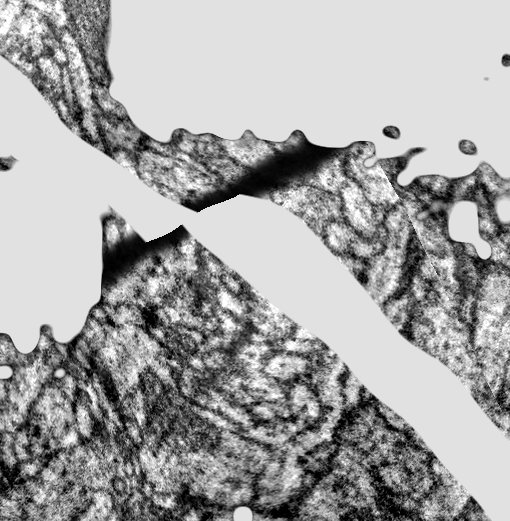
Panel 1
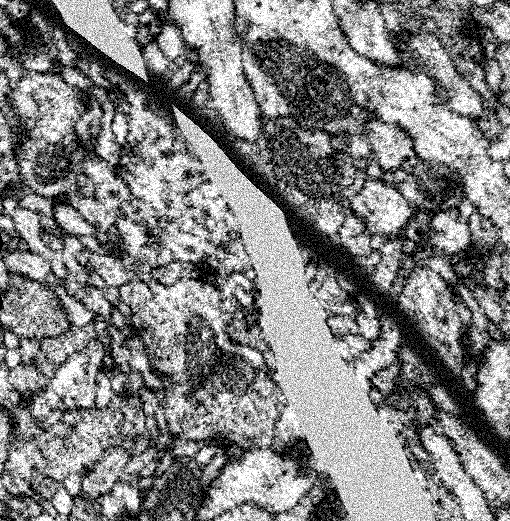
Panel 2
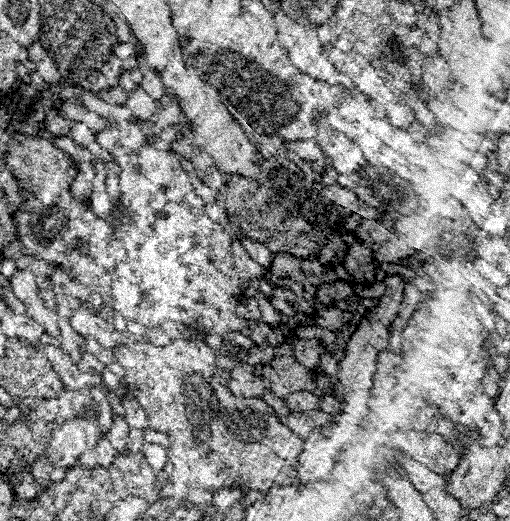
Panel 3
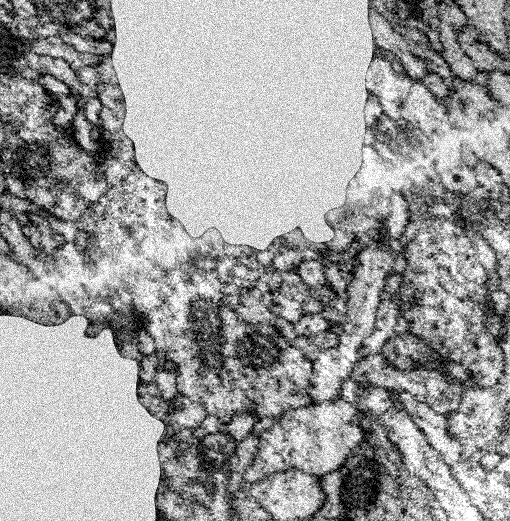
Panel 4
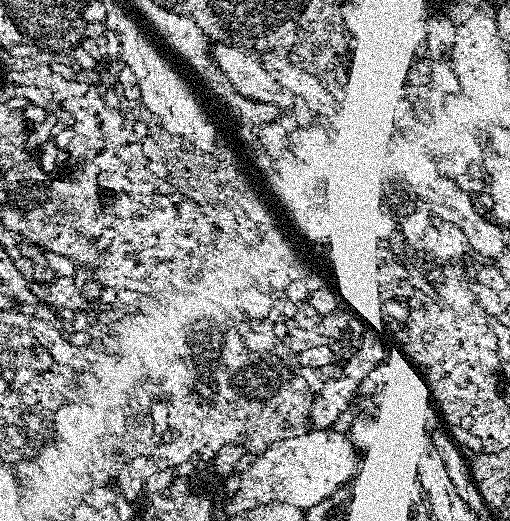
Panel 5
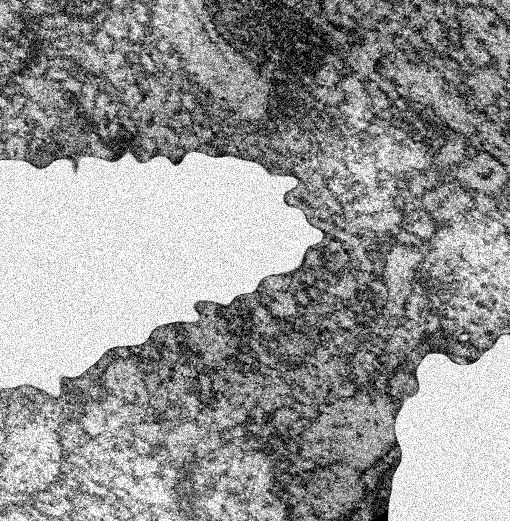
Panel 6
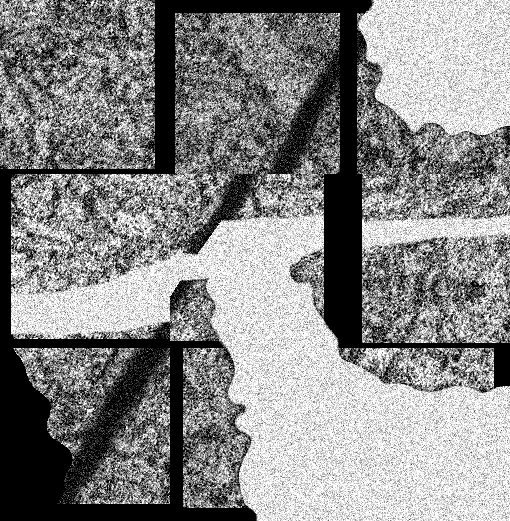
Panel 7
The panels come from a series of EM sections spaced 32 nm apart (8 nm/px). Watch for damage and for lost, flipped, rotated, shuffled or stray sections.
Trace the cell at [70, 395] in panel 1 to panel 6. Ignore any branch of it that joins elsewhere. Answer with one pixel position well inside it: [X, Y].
[127, 376]

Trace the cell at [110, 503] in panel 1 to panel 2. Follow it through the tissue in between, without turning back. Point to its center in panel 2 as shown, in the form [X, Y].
[111, 464]

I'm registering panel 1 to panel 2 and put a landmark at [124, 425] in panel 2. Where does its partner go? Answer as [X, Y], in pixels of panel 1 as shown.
[108, 468]

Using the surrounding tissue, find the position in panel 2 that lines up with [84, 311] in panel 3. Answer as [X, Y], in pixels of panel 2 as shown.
[89, 250]

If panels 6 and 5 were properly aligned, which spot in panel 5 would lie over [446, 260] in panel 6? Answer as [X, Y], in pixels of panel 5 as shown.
[421, 340]

